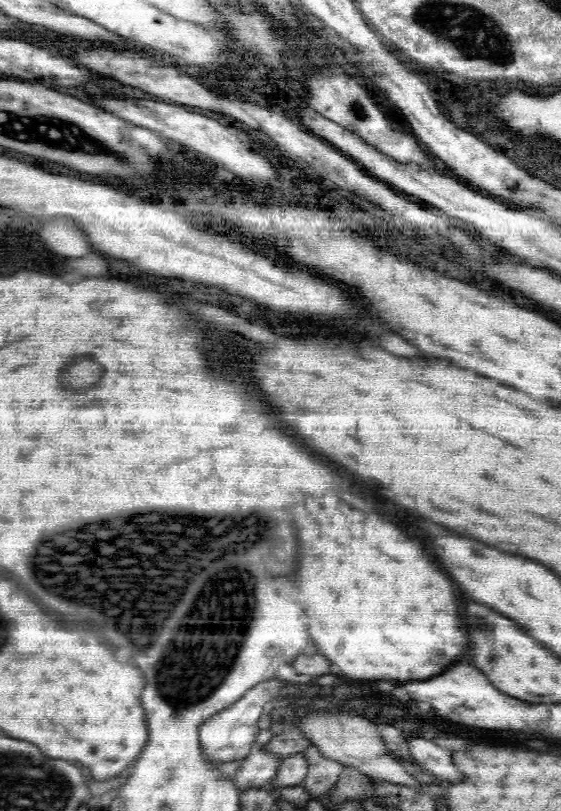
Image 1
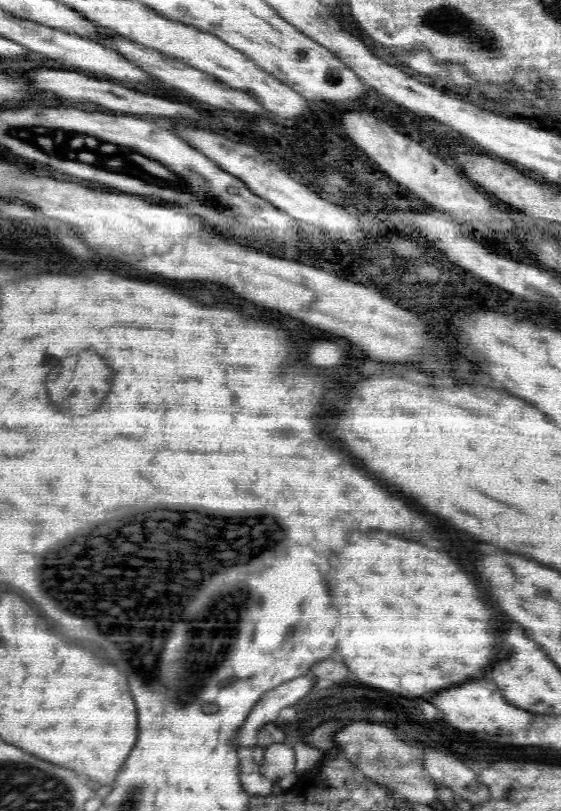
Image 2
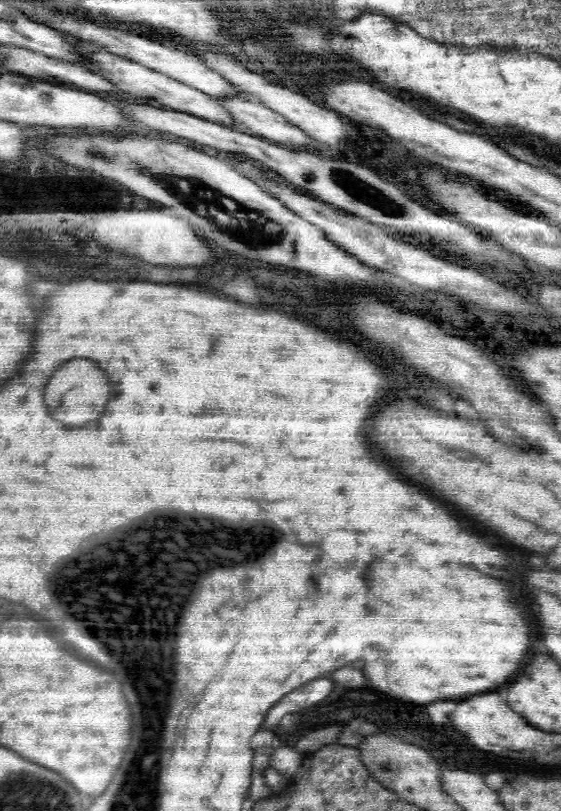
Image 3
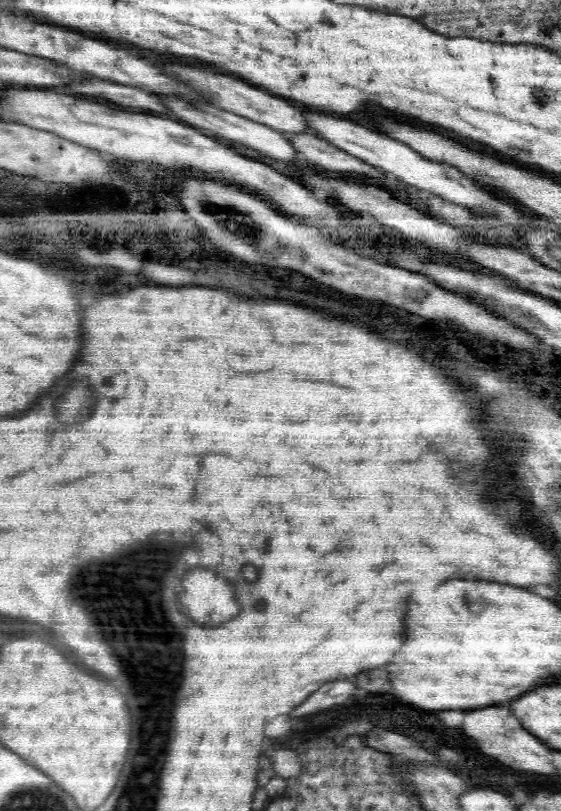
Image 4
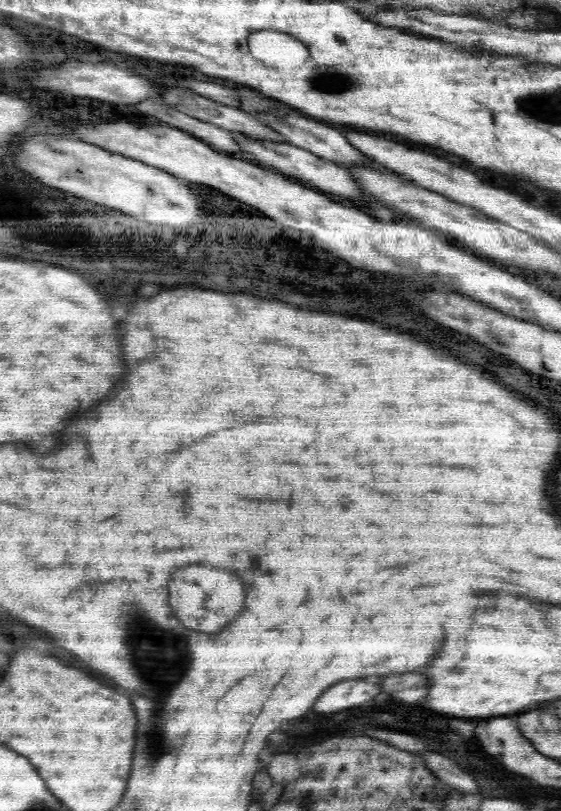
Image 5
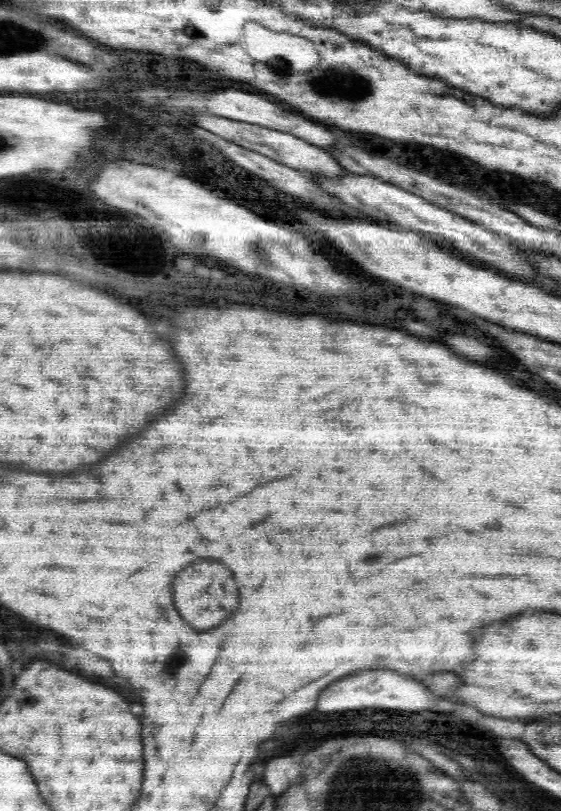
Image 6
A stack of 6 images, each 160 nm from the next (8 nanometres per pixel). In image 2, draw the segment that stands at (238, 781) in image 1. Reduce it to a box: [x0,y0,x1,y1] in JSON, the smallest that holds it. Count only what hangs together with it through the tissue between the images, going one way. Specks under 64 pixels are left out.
[260,743,296,785]

